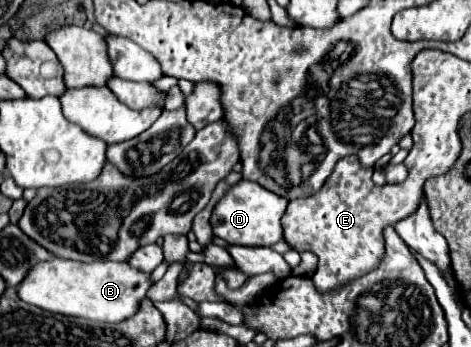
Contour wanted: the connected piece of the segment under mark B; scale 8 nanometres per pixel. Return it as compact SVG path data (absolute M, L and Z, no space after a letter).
M53 258L45 264L35 264L29 276L25 276L25 280L21 280L21 284L17 286L17 294L23 302L49 312L99 322L123 322L137 312L139 302L145 298L149 286L149 274L131 268L127 262L97 260L85 264L75 260Z

